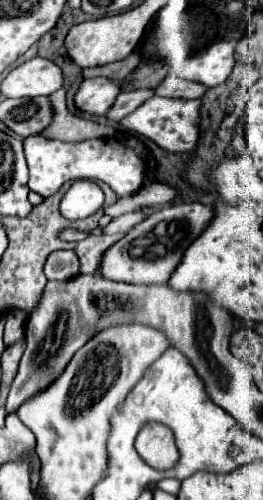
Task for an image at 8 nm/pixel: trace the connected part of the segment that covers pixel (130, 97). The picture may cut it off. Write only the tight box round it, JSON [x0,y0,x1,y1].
[105,89,155,121]

